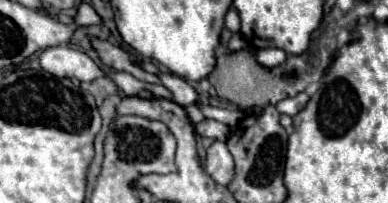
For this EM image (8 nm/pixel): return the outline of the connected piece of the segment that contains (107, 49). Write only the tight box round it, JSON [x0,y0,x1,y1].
[92,39,162,85]

